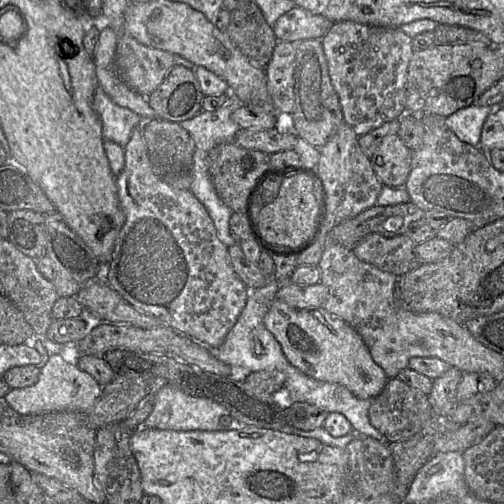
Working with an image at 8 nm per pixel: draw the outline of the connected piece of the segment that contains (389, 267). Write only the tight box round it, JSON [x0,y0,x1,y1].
[352,233,420,276]

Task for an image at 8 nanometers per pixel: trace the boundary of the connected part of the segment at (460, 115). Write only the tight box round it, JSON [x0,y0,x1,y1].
[445,103,500,147]

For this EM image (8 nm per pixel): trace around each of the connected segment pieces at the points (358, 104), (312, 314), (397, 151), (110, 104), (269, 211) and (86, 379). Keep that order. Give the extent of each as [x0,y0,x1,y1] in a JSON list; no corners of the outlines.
[[321,20,414,136],[263,299,389,400],[370,134,412,187],[92,85,143,147],[257,173,322,249],[4,355,101,415]]

